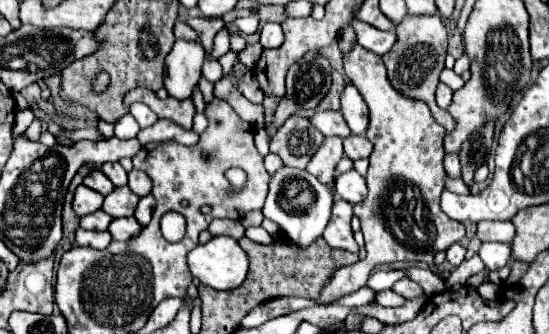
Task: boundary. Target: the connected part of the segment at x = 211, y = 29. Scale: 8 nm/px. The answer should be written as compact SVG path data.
M192 18L192 20L188 20L188 24L198 32L198 36L200 36L200 40L202 40L206 52L210 54L212 48L214 48L214 36L218 34L220 28L224 28L224 20L220 20L220 18L218 18L218 20Z

